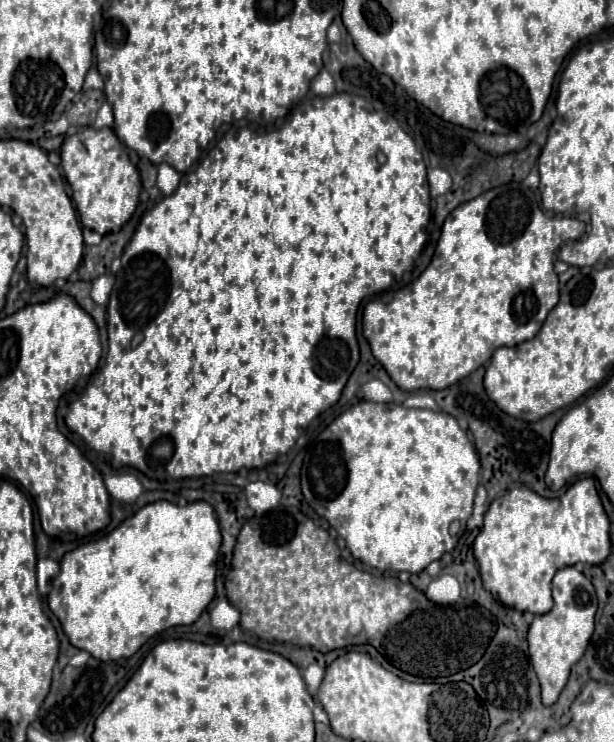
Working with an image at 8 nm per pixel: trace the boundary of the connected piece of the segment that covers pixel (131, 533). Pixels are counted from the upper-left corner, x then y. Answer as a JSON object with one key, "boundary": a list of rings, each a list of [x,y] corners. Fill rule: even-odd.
{"boundary":[[[168,501],[146,505],[106,537],[80,545],[62,557],[60,575],[54,579],[52,591],[48,593],[48,605],[74,647],[88,651],[98,661],[128,659],[150,637],[170,627],[192,625],[202,615],[206,605],[214,599],[220,541],[214,509],[204,501],[186,507]]]}

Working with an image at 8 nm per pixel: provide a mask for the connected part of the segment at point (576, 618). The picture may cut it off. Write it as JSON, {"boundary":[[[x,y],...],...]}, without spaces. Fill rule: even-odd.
{"boundary":[[[564,567],[554,575],[552,595],[554,595],[552,611],[546,615],[536,615],[528,631],[530,659],[542,685],[542,703],[546,707],[558,701],[562,689],[568,683],[574,663],[582,659],[588,641],[594,633],[594,615],[598,607],[598,599],[590,579],[586,579],[576,567]]]}

